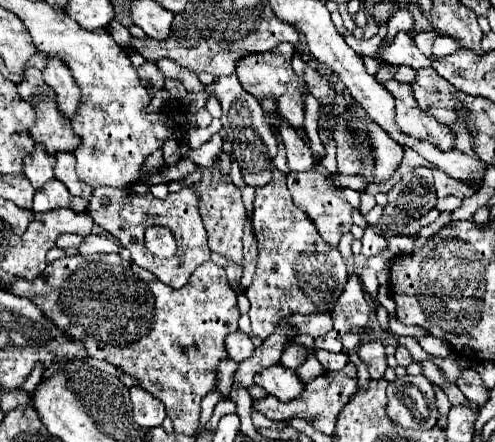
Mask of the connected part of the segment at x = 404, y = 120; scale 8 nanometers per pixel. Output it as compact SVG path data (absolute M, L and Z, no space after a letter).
M387 82L387 90L397 100L397 124L405 128L411 136L433 140L433 144L439 144L439 148L453 148L455 136L449 128L443 124L437 124L431 116L425 116L417 104L413 104L413 94L407 84L401 82Z

